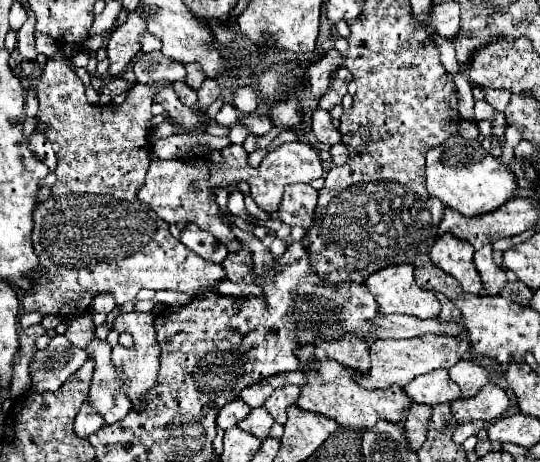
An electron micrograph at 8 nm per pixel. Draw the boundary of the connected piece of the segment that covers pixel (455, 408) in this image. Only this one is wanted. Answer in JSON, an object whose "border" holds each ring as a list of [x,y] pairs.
{"border":[[[493,383],[485,385],[483,391],[477,397],[471,399],[459,399],[451,403],[451,413],[457,419],[457,423],[469,423],[469,421],[493,421],[505,413],[509,407],[509,399],[505,391]]]}

